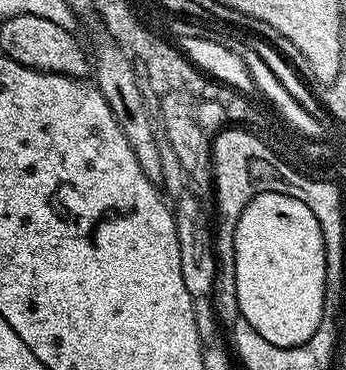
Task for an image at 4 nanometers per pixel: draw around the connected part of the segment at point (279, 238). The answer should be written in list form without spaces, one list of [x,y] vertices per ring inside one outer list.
[[[278,192],[254,196],[234,232],[239,317],[275,346],[301,346],[318,332],[324,315],[326,246],[314,212]]]

